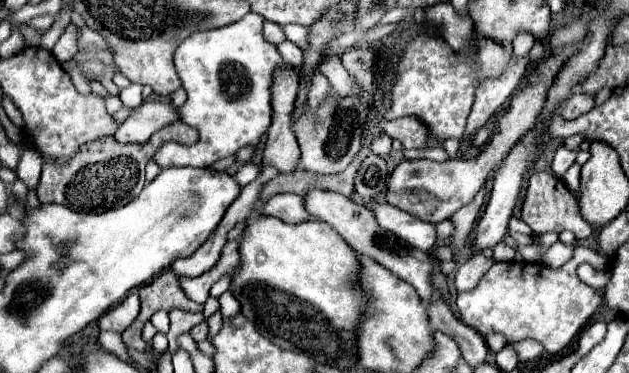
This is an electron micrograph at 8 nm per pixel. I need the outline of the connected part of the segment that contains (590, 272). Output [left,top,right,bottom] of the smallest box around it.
[577,264,610,290]

